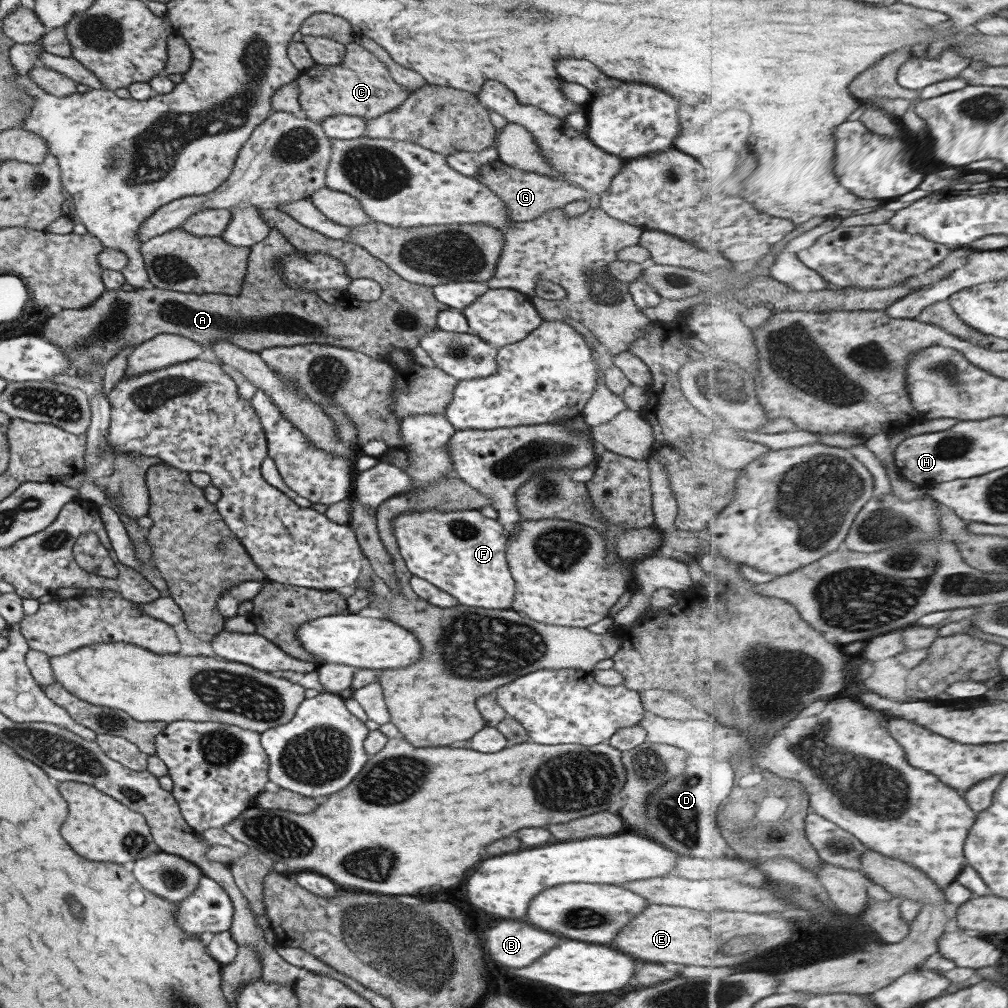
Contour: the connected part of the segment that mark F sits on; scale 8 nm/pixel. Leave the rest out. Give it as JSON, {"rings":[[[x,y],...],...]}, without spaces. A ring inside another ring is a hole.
{"rings":[[[411,510],[391,520],[399,554],[407,570],[430,582],[455,598],[460,605],[484,609],[507,610],[513,602],[513,579],[507,572],[504,546],[507,542],[502,526],[496,519],[485,518],[473,510]]]}

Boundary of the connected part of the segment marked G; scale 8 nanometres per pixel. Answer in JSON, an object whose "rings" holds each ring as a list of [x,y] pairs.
{"rings":[[[493,160],[489,164],[479,166],[479,170],[473,174],[473,177],[501,199],[505,209],[507,209],[507,217],[515,222],[527,223],[533,218],[541,216],[547,210],[562,208],[570,202],[584,200],[589,197],[589,194],[581,187],[577,187],[563,179],[557,180],[557,178],[549,178],[549,176],[543,176],[543,174],[517,170],[499,160]]]}

